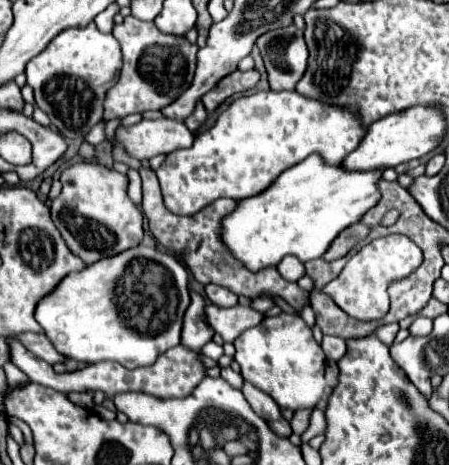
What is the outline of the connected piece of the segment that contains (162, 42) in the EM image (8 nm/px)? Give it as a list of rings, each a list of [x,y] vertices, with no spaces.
[[[125,17],[121,25],[113,27],[113,37],[123,51],[123,69],[119,81],[109,89],[105,97],[105,121],[125,117],[131,113],[145,113],[171,105],[193,81],[197,65],[197,45],[185,37],[161,33],[153,23]]]

